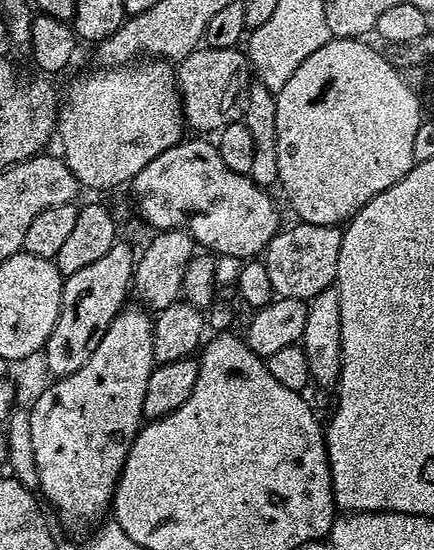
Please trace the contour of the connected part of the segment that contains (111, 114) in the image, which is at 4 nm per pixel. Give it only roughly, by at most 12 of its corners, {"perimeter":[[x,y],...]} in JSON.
{"perimeter":[[143,58],[67,88],[84,189],[130,185],[185,136],[177,72]]}

